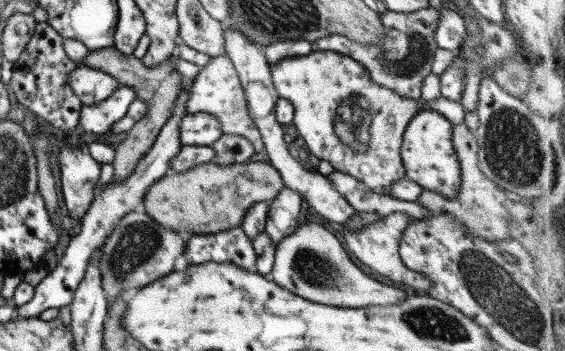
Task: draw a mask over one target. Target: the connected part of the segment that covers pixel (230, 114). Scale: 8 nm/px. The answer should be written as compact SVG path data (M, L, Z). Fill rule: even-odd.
M226 55L210 57L193 78L193 84L191 84L184 102L184 110L187 114L209 113L209 115L213 115L215 120L221 123L222 134L241 135L243 139L247 139L253 145L253 153L258 158L262 156L264 145L255 122L249 117L242 90L231 60Z

